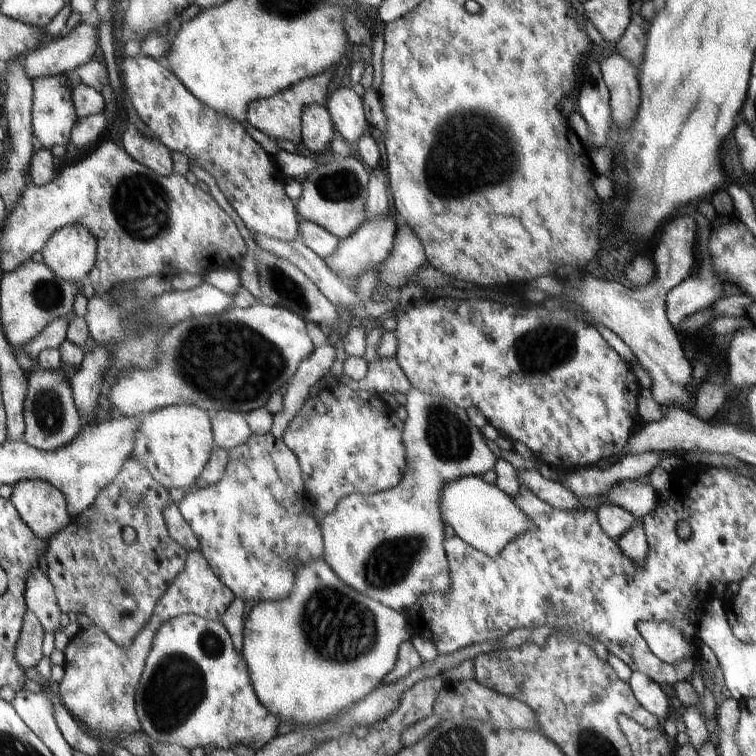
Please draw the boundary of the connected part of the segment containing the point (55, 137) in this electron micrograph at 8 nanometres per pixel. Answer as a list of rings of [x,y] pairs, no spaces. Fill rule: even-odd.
[[[56,75],[53,77],[40,77],[32,81],[32,132],[36,136],[38,146],[52,149],[56,144],[66,147],[71,142],[71,130],[77,121],[72,102],[72,86],[68,82],[69,76]]]

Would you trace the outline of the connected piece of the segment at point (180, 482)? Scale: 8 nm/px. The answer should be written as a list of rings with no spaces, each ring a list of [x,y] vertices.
[[[185,404],[184,406],[164,407],[152,411],[150,414],[138,414],[134,418],[140,421],[140,426],[135,438],[132,458],[143,462],[144,466],[147,466],[148,472],[164,488],[192,489],[196,487],[197,478],[208,464],[212,449],[216,445],[208,412],[195,404]]]

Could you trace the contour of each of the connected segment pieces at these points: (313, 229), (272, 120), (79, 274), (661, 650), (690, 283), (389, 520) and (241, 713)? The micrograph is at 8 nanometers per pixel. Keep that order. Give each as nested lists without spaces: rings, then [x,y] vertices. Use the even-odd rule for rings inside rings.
[[[300,214],[297,215],[299,220],[299,234],[301,241],[320,258],[328,259],[338,248],[340,239],[324,230],[320,225],[306,220]]]
[[[327,71],[315,77],[305,78],[274,96],[249,102],[246,109],[247,122],[275,141],[288,141],[295,145],[301,144],[303,110],[311,104],[326,106],[328,102],[326,93],[331,80],[331,72]]]
[[[66,225],[48,239],[41,253],[57,277],[80,285],[94,266],[97,242],[83,226]]]
[[[644,621],[637,625],[637,629],[662,662],[675,665],[686,657],[692,657],[697,666],[694,642],[689,643],[679,630],[673,629],[668,623]]]
[[[708,258],[696,272],[667,292],[665,311],[674,327],[692,314],[710,308],[721,297],[724,283],[715,275]]]
[[[414,387],[407,392],[406,398],[408,419],[402,426],[406,469],[402,480],[387,491],[373,495],[350,495],[343,498],[331,513],[324,514],[316,510],[315,514],[321,522],[323,558],[327,565],[348,586],[399,613],[410,610],[425,594],[449,594],[452,579],[443,547],[445,522],[440,512],[443,488],[462,477],[482,477],[484,472],[495,468],[498,460],[497,451],[484,438],[480,429],[471,424],[463,408]]]
[[[185,614],[167,620],[158,628],[135,690],[135,711],[150,739],[162,744],[177,744],[187,749],[214,746],[230,749],[237,744],[261,749],[276,736],[279,720],[258,700],[243,656],[236,652],[232,637],[224,625],[214,619]]]

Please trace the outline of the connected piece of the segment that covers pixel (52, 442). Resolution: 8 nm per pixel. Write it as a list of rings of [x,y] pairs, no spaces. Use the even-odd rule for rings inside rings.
[[[38,368],[27,375],[27,391],[23,405],[25,431],[23,440],[41,451],[55,451],[70,444],[83,426],[78,409],[74,404],[70,380],[62,373]]]

